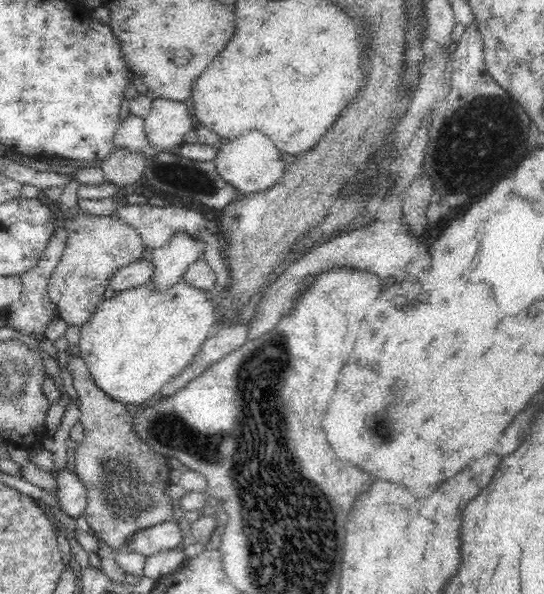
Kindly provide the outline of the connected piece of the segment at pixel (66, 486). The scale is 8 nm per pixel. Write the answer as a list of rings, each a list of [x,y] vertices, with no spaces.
[[[63,466],[57,472],[57,483],[60,487],[57,500],[60,502],[63,512],[73,519],[77,519],[80,514],[83,514],[87,505],[86,488],[75,471],[70,471],[68,467]]]

